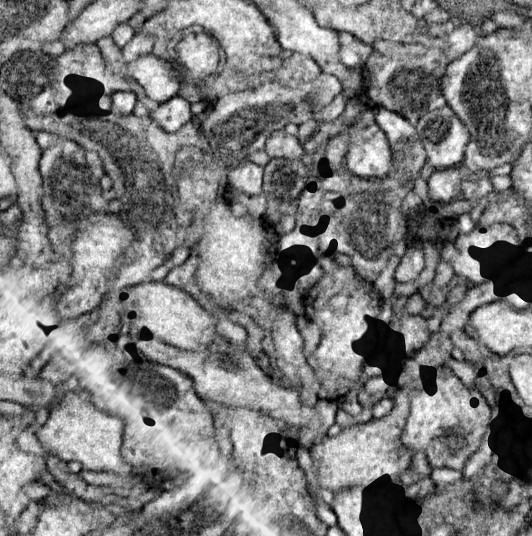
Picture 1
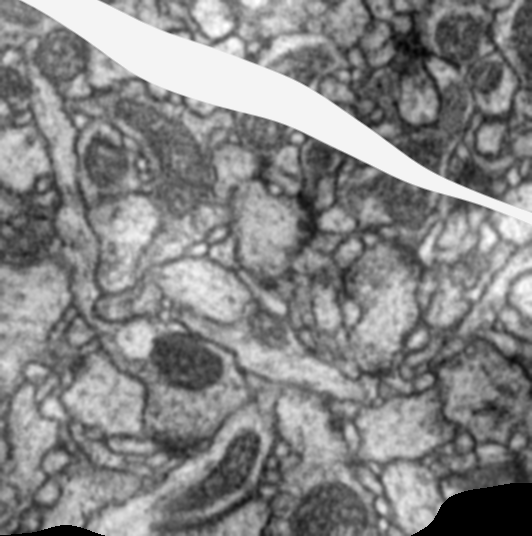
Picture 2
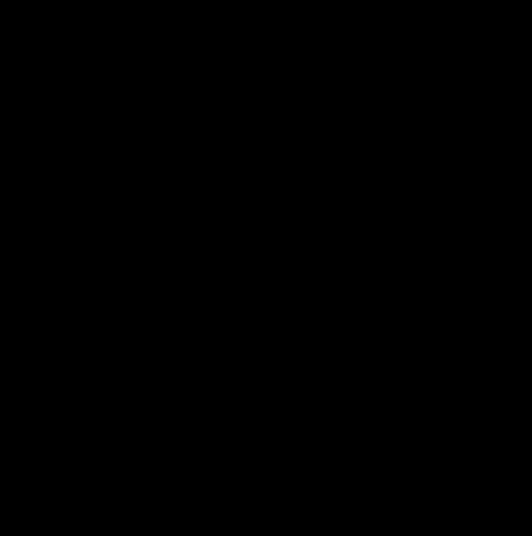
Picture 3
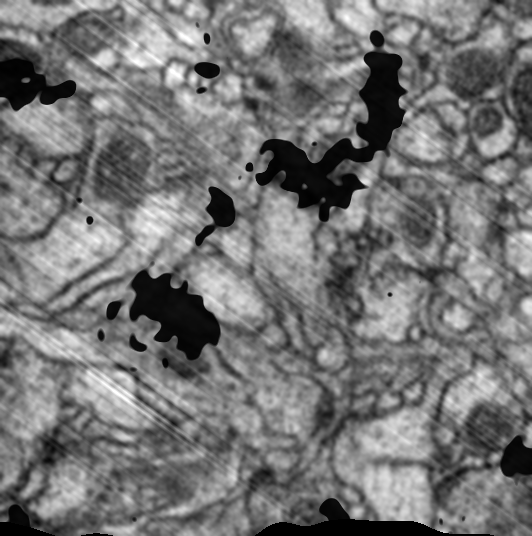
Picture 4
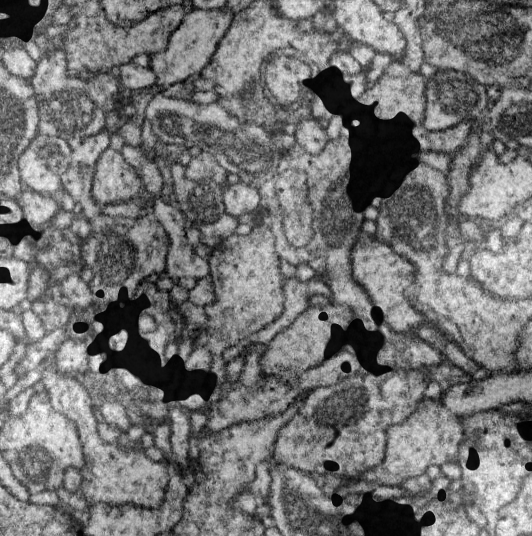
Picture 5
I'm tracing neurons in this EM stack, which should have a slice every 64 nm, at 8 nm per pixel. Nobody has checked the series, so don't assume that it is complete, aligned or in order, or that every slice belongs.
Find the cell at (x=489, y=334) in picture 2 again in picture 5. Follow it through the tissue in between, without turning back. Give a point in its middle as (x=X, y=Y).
(x=16, y=407)

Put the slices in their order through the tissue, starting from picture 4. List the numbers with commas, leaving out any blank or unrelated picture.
4, 5, 1, 2

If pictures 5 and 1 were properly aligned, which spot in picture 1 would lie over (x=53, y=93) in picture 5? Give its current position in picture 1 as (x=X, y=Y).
(x=432, y=68)

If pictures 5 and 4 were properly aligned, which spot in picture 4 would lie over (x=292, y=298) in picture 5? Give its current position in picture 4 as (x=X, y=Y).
(x=236, y=249)

